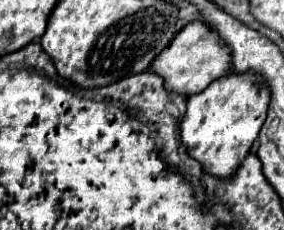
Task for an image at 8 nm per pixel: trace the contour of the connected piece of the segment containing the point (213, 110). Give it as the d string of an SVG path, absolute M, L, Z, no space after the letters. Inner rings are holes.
M222 76L200 94L188 98L186 114L180 122L180 140L188 154L202 164L204 172L218 180L228 180L240 166L240 160L250 154L250 148L266 120L266 110L268 88L264 88L260 76Z

